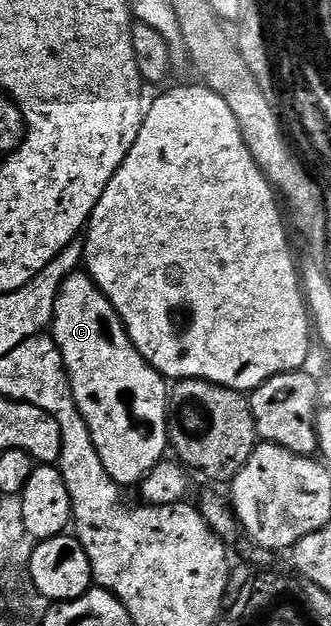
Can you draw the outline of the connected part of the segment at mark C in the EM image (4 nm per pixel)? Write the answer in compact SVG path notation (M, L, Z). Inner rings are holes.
M88 273L69 275L59 289L53 310L51 334L65 362L65 374L73 390L73 400L89 430L93 448L99 453L101 464L114 483L138 483L149 470L166 458L169 447L169 392L166 380L137 352L125 324L107 296L98 289Z

